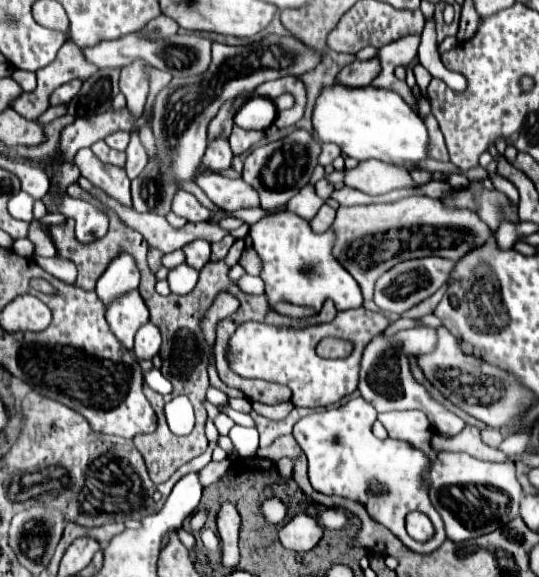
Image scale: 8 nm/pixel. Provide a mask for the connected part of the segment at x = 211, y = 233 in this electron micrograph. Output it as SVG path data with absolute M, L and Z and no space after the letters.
M79 178L77 180L78 184L81 184L81 188L85 188L87 192L91 192L97 200L101 200L103 204L107 204L109 208L113 208L117 214L119 214L119 218L127 224L127 226L131 226L131 228L135 228L135 230L139 230L141 234L143 234L143 238L149 242L149 246L153 246L153 248L159 248L161 252L173 252L173 250L179 250L179 248L183 248L185 244L189 244L189 242L193 242L193 240L197 240L197 238L203 238L203 240L207 240L207 242L219 242L223 236L227 236L227 230L225 228L219 228L219 226L211 226L211 224L207 224L207 222L203 222L203 224L187 224L187 226L183 226L183 228L179 228L179 230L175 230L163 216L155 216L153 212L145 212L145 214L141 214L141 212L137 212L135 208L131 208L131 206L123 206L121 202L117 202L115 198L111 198L111 196L107 196L101 188L97 188L97 186L93 186L89 180L86 178Z

